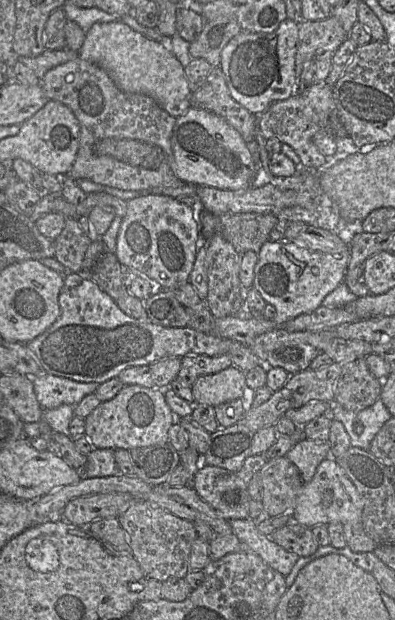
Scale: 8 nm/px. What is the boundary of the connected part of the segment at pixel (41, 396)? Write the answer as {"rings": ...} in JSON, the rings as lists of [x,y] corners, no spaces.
{"rings":[[[48,373],[36,376],[32,383],[42,410],[54,409],[62,404],[76,406],[99,386],[94,382],[78,382]]]}

